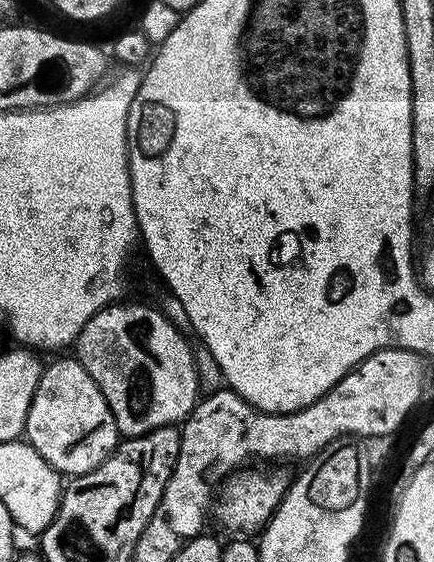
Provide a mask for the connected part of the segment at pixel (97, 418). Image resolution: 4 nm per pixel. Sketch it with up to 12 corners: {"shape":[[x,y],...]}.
{"shape":[[78,360],[44,367],[25,440],[72,478],[121,433]]}

